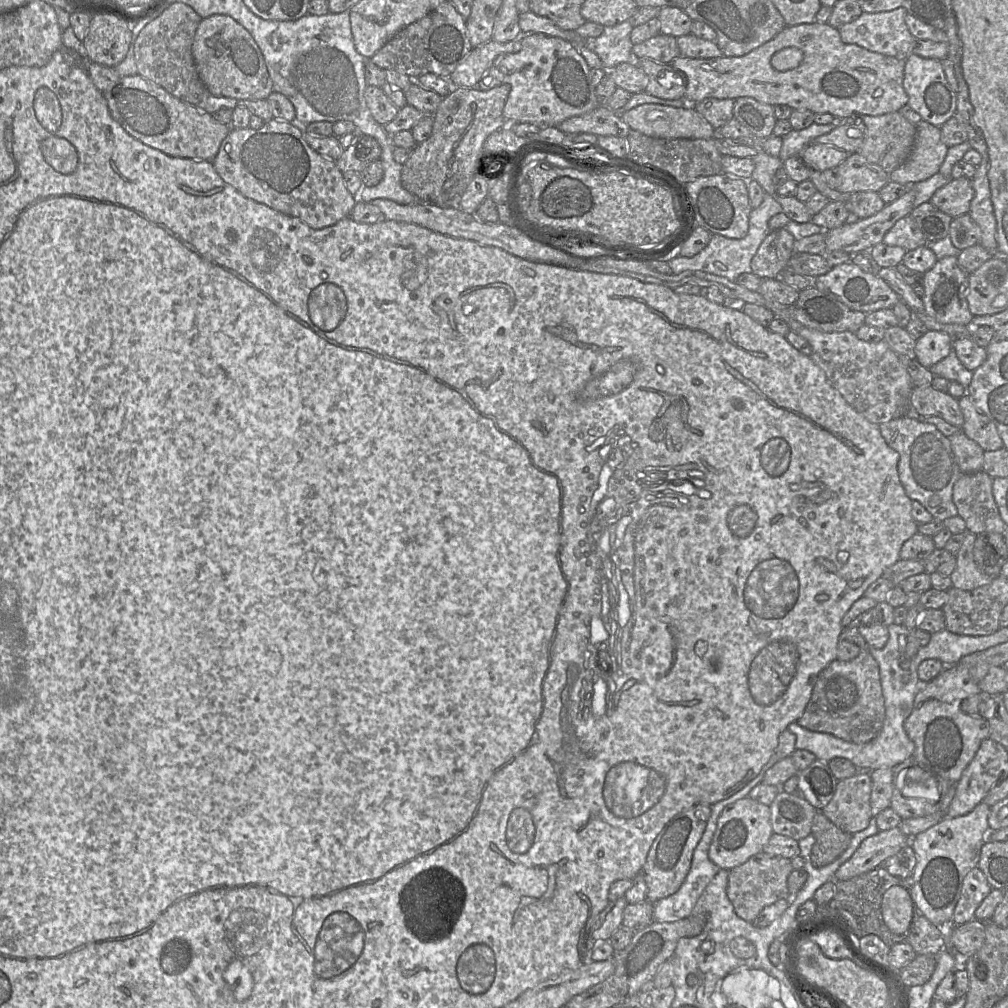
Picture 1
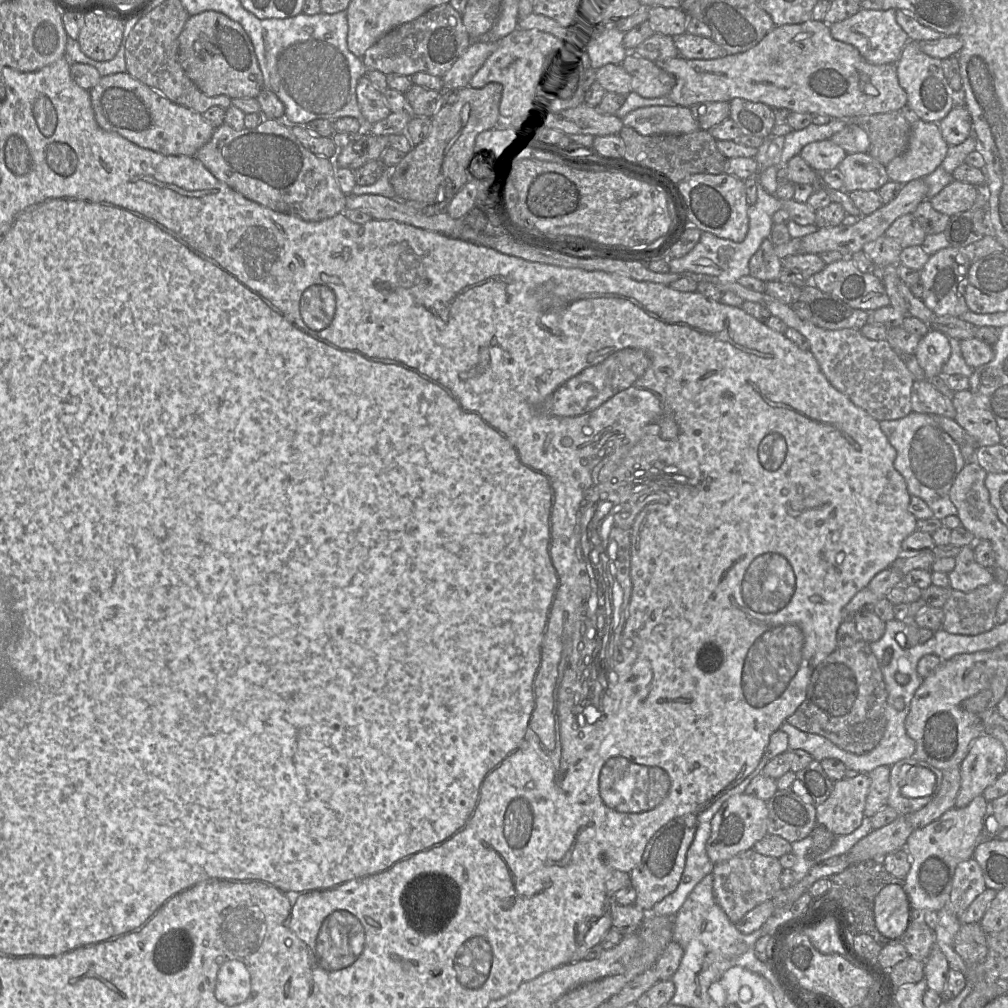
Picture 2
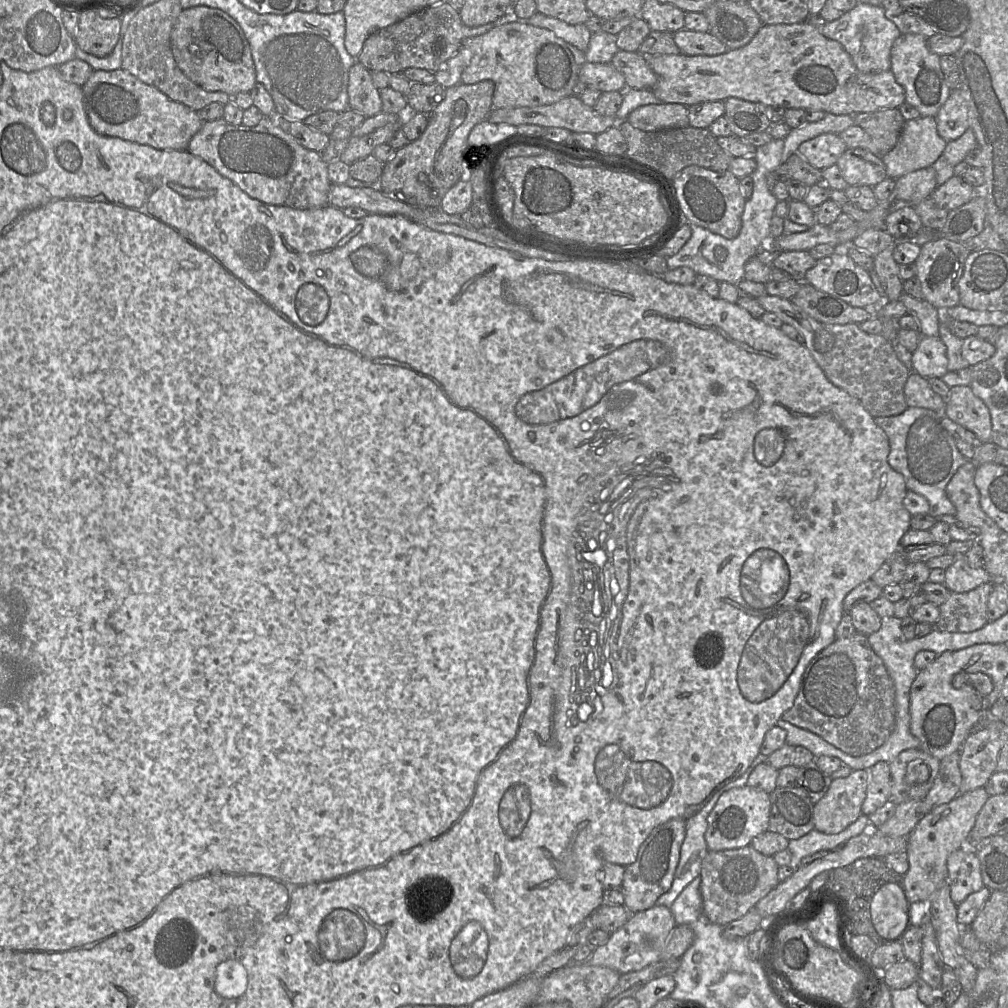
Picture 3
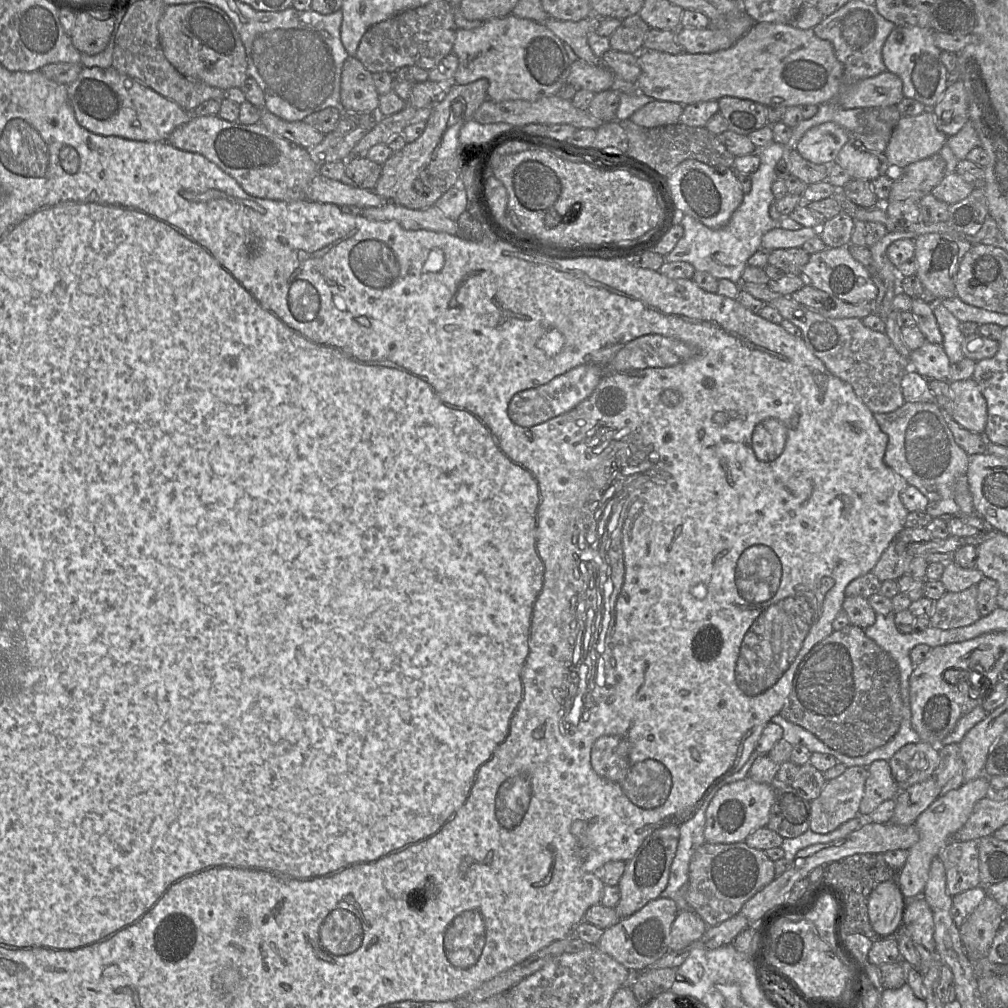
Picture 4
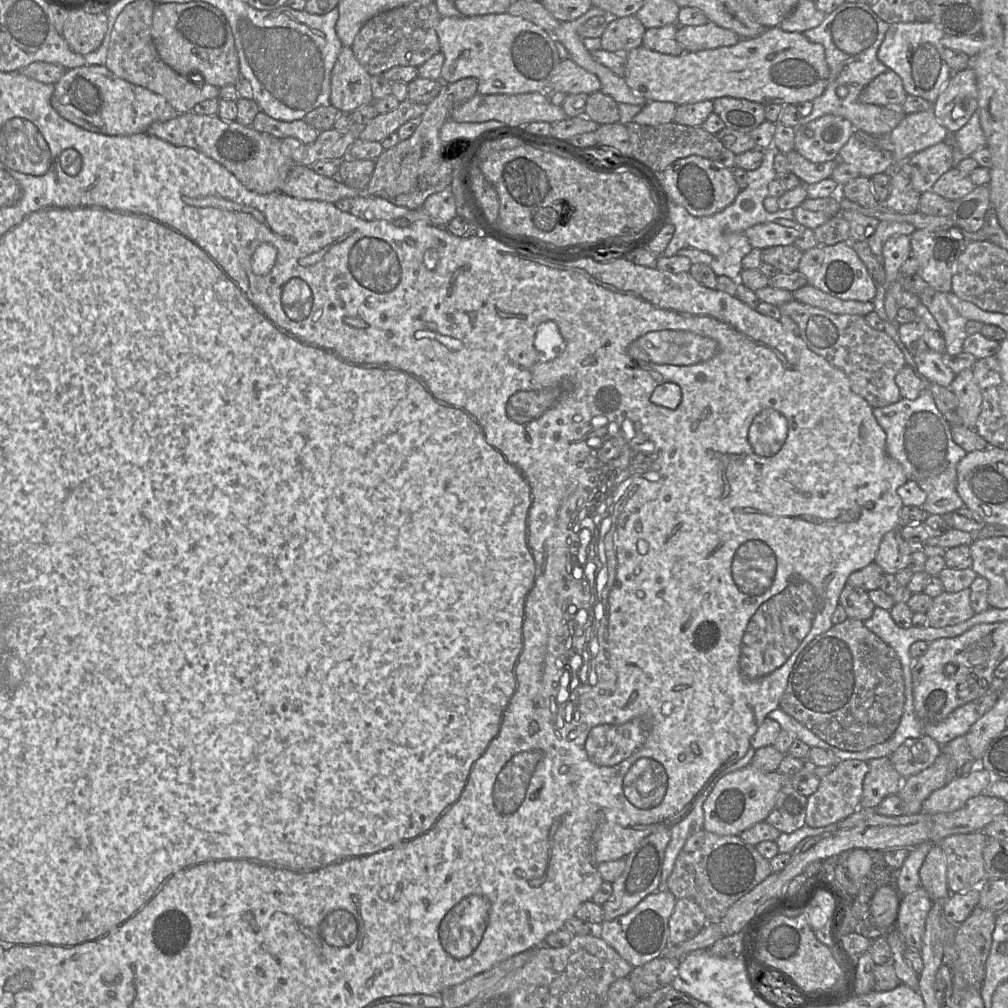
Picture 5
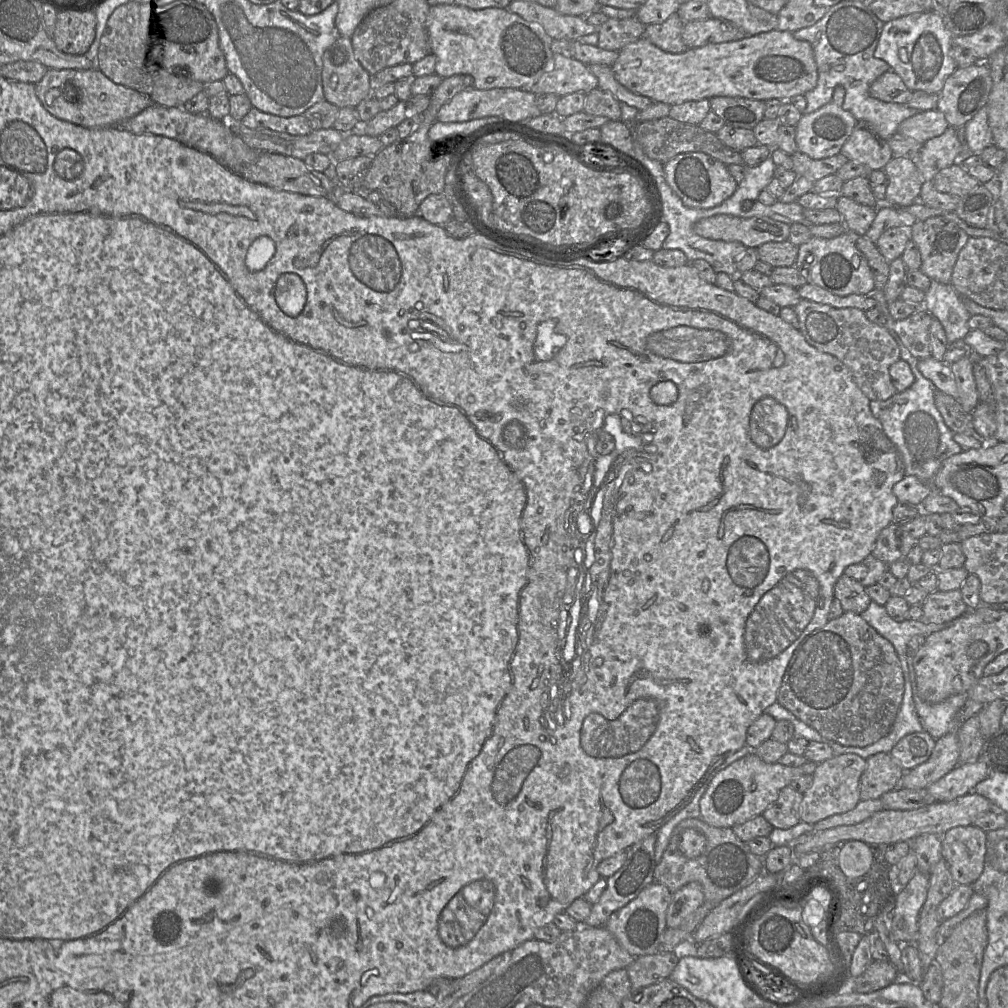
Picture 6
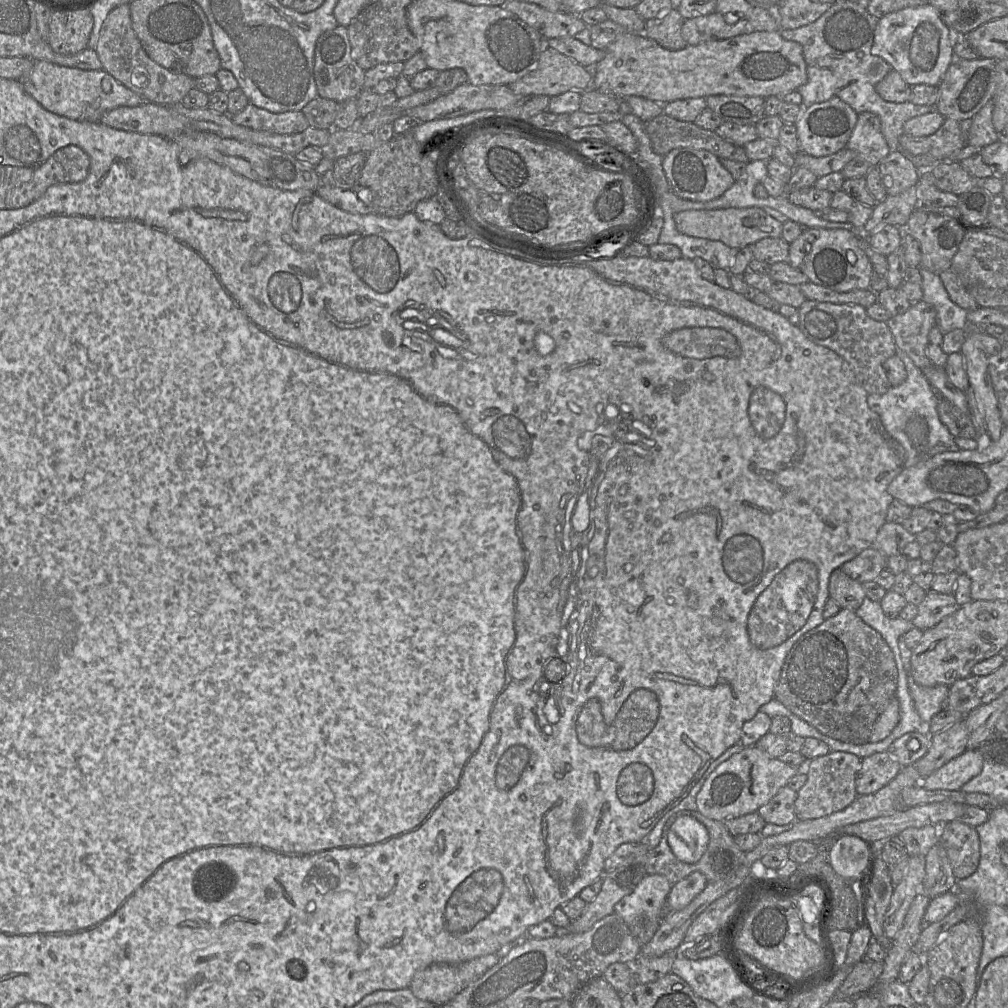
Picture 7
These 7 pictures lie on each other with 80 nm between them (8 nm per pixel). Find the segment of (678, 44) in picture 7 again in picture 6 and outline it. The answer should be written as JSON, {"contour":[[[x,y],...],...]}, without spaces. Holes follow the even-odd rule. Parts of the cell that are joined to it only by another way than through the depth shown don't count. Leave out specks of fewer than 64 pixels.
{"contour":[[[676,13],[663,23],[645,26],[643,37],[665,52],[683,53],[688,49],[682,39],[683,24]]]}

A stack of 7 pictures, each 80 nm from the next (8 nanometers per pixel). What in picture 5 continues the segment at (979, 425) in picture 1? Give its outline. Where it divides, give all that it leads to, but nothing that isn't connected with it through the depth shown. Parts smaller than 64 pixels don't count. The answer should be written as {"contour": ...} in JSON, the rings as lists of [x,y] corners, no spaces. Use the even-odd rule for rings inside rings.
{"contour":[[[972,368],[957,374],[949,388],[957,397],[957,412],[962,425],[975,429],[981,412],[982,394],[975,381]]]}

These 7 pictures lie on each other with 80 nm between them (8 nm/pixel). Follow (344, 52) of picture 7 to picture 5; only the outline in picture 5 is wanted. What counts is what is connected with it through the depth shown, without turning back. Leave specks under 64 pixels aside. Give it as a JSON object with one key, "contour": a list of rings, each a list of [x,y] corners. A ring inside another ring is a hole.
{"contour":[[[344,46],[331,73],[330,104],[340,113],[351,113],[362,106],[373,103],[371,75],[356,59],[351,47]]]}

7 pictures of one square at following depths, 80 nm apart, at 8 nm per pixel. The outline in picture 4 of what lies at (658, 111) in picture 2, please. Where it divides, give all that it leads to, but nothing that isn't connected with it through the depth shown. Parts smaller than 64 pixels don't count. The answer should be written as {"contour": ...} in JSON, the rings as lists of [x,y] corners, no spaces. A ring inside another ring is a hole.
{"contour":[[[654,100],[637,110],[630,120],[638,126],[654,128],[678,123],[682,112],[680,103]]]}

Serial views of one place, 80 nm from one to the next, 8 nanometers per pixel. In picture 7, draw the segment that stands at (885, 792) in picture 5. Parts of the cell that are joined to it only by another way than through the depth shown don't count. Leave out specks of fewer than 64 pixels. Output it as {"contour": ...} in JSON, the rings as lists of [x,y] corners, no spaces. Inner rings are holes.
{"contour":[[[888,751],[861,759],[861,768],[856,774],[857,794],[877,792],[892,781],[901,769],[902,766]]]}

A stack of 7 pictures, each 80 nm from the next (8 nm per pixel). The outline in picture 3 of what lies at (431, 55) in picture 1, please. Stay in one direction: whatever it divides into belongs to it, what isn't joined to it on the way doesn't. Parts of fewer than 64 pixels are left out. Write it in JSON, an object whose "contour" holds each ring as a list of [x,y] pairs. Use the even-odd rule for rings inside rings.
{"contour":[[[450,2],[440,3],[370,34],[356,60],[369,71],[402,74],[408,68],[436,73],[463,46],[463,23],[459,11]]]}

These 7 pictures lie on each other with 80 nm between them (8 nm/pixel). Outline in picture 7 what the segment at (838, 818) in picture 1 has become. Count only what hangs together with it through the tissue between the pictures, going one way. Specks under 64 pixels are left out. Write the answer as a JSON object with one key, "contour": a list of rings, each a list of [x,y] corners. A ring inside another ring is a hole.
{"contour":[[[830,751],[813,758],[805,766],[807,781],[797,792],[795,802],[796,820],[815,819],[843,810],[858,796],[856,774],[861,768],[861,759],[848,752]]]}

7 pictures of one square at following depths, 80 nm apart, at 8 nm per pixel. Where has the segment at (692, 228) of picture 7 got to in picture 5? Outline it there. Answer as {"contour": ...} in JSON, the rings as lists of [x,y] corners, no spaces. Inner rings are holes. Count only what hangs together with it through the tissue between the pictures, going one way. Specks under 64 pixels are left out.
{"contour":[[[775,222],[756,224],[745,230],[752,248],[793,245],[803,230],[785,227]]]}

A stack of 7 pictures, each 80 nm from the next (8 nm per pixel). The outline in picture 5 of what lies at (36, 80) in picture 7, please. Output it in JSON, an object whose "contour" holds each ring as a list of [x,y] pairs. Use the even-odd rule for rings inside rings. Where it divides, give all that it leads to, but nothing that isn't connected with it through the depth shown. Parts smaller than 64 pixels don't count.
{"contour":[[[103,65],[68,69],[54,84],[51,104],[67,121],[85,130],[106,135],[146,133],[151,124],[183,114],[177,113],[164,97],[117,77]]]}

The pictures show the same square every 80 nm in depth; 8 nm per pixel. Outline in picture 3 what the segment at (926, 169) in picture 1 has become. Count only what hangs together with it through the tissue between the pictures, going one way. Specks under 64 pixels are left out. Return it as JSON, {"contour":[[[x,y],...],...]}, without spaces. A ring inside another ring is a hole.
{"contour":[[[921,116],[905,121],[896,145],[882,157],[887,177],[898,179],[932,166],[946,145],[947,141],[937,132],[935,117]]]}

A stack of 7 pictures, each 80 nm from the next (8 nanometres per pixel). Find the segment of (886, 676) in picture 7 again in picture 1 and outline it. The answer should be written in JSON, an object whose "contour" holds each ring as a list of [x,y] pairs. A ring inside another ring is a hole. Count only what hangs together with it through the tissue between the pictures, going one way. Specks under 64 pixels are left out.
{"contour":[[[864,648],[856,658],[850,661],[835,659],[819,673],[809,702],[796,722],[811,731],[863,744],[878,735],[884,719],[885,706],[879,665],[868,648]]]}

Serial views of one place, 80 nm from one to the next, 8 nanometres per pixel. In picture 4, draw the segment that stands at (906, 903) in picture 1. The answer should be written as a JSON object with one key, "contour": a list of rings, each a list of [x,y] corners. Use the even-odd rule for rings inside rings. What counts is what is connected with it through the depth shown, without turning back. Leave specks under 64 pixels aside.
{"contour":[[[893,882],[879,884],[868,898],[868,917],[881,938],[896,938],[902,933],[905,898]]]}

